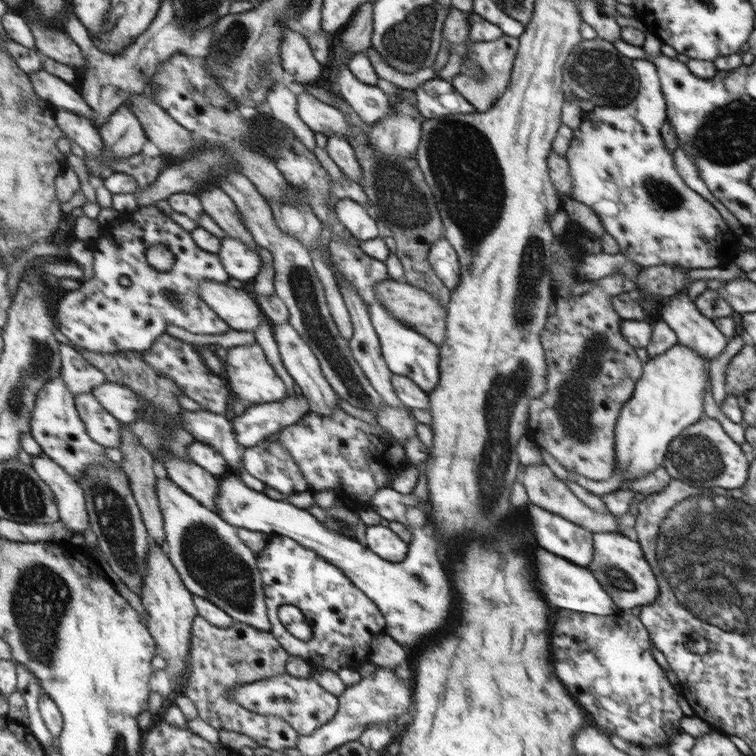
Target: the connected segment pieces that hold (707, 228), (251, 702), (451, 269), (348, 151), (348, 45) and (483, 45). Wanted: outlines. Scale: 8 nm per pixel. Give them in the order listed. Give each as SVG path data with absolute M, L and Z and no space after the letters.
M645 58L634 59L633 65L639 74L639 92L634 101L619 109L595 106L592 111L584 112L580 126L573 129L565 155L572 177L572 197L594 210L606 233L618 242L620 252L638 264L638 269L659 264L677 266L684 271L734 266L738 254L742 254L742 242L732 235L730 222L722 218L722 210L710 198L702 198L702 194L696 194L686 185L686 178L678 173L674 153L662 141L662 126L670 119L656 64Z
M286 673L258 682L236 684L234 688L228 690L228 695L251 712L264 716L280 716L288 720L301 735L312 734L317 728L332 721L340 705L338 696L330 694L330 691L322 687L321 683L313 677L313 673L305 678Z
M445 237L433 242L432 248L429 250L429 262L432 264L433 270L437 273L437 277L452 292L460 282L460 265L459 258L455 248Z
M333 134L327 137L328 156L336 162L343 174L360 184L363 180L363 170L353 147L349 139L346 139L342 134Z
M366 2L358 10L358 16L354 16L353 22L340 36L340 46L352 54L366 52L371 46L373 32L373 3Z
M502 34L502 37L490 41L471 41L471 45L467 48L466 54L462 56L467 60L473 60L483 70L483 79L466 73L460 73L453 78L452 86L460 94L468 104L474 106L475 112L483 113L490 110L492 106L499 100L501 95L506 91L514 66L514 59L519 49L518 38L510 37Z

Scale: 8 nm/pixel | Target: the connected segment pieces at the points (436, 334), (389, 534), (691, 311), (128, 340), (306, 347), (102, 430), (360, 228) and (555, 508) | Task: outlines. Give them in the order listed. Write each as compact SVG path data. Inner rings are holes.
M392 278L380 281L376 286L377 299L383 304L390 314L394 315L402 324L409 326L412 330L418 331L440 347L446 338L446 325L448 324L448 307L441 305L436 296L420 287L412 286L404 280Z
M381 524L368 525L366 540L370 551L376 552L390 562L402 562L408 556L409 543L392 532L390 527Z
M686 292L683 294L662 310L662 320L676 333L677 344L696 350L706 359L716 359L724 352L729 338L716 328L713 319L698 310L695 302L690 302Z
M152 205L149 207L138 208L138 210L134 213L123 211L120 212L120 215L117 219L119 221L118 226L114 227L114 229L104 229L102 236L97 239L95 242L89 241L91 248L94 248L94 254L96 257L96 276L95 278L91 278L90 280L86 280L83 283L82 288L79 288L77 291L69 291L66 296L64 296L59 301L59 307L57 310L58 320L59 320L59 329L62 330L65 340L72 341L76 346L86 347L87 349L96 351L96 352L109 352L115 353L118 351L148 351L151 348L154 348L154 344L156 341L162 336L166 334L166 330L168 330L168 323L173 323L179 327L185 328L190 332L194 332L196 334L226 334L231 331L231 324L222 318L219 315L219 312L216 312L212 306L210 306L206 300L204 300L201 286L203 282L207 280L215 280L216 282L221 282L222 284L230 282L230 278L233 276L227 271L226 265L222 262L221 256L216 253L208 252L204 250L194 239L194 236L190 232L186 232L186 228L184 228L181 224L178 224L171 215L166 215L160 208L156 207L156 205ZM155 244L167 244L177 256L176 266L172 270L158 270L154 268L150 264L148 260L147 250ZM122 276L128 276L131 280L131 285L126 288L122 286Z
M292 322L286 324L275 325L275 335L281 348L283 361L288 367L290 374L294 376L296 382L302 387L303 394L306 395L311 402L312 411L319 415L329 415L339 406L337 391L329 383L325 377L325 373L321 370L320 360L317 358L316 351L308 342L305 336L295 327Z
M93 392L77 396L77 407L96 442L107 448L122 447L123 422L116 418Z
M343 196L336 203L336 212L338 218L347 226L346 230L358 242L378 238L376 220L372 220L368 216L368 212L362 208L361 203L354 202L354 199Z
M542 464L542 466L525 466L520 482L524 485L526 493L528 493L529 503L538 506L538 508L544 508L544 510L562 516L562 518L583 526L592 533L621 532L620 518L616 518L610 514L610 512L596 513L594 509L590 509L586 503L580 501L580 499L571 492L566 483L560 481L545 464Z

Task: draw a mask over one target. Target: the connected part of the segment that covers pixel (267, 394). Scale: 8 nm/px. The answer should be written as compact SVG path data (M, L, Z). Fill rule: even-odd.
M260 343L241 344L228 351L225 368L229 374L228 383L233 389L234 399L241 400L249 408L264 403L282 402L289 397L290 387L278 374L273 363L269 361L269 357Z

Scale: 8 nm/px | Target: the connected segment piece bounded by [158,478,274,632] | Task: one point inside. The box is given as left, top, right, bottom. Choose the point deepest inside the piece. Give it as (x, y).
(207, 549)

